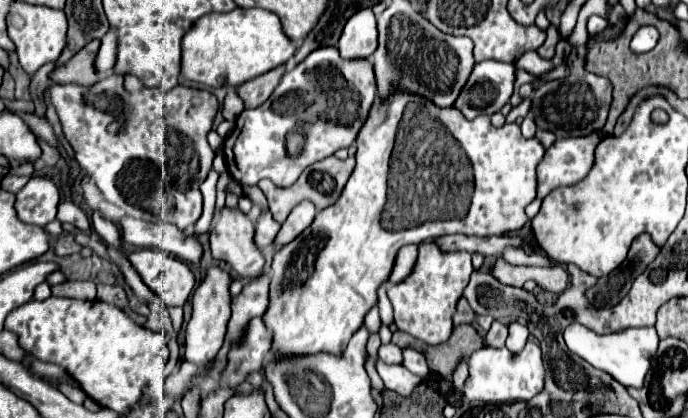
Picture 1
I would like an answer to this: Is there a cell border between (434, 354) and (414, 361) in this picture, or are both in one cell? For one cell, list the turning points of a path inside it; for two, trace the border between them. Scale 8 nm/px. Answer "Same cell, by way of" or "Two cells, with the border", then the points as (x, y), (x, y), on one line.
Two cells, with the border (403, 349), (413, 348), (414, 350), (417, 350), (418, 352), (424, 354), (428, 366), (430, 367), (431, 373)

